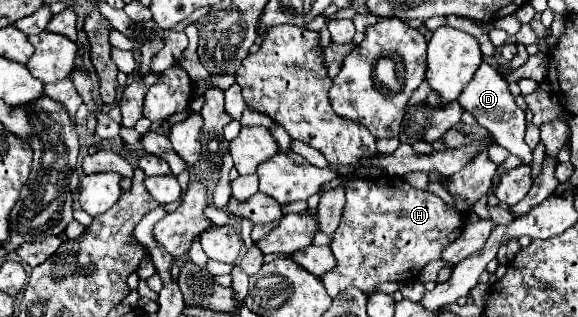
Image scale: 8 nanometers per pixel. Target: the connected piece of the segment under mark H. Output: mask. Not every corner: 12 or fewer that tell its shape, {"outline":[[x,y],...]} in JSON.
{"outline":[[487,150],[449,176],[455,208],[403,178],[349,180],[323,276],[335,298],[413,282],[489,192]]}

